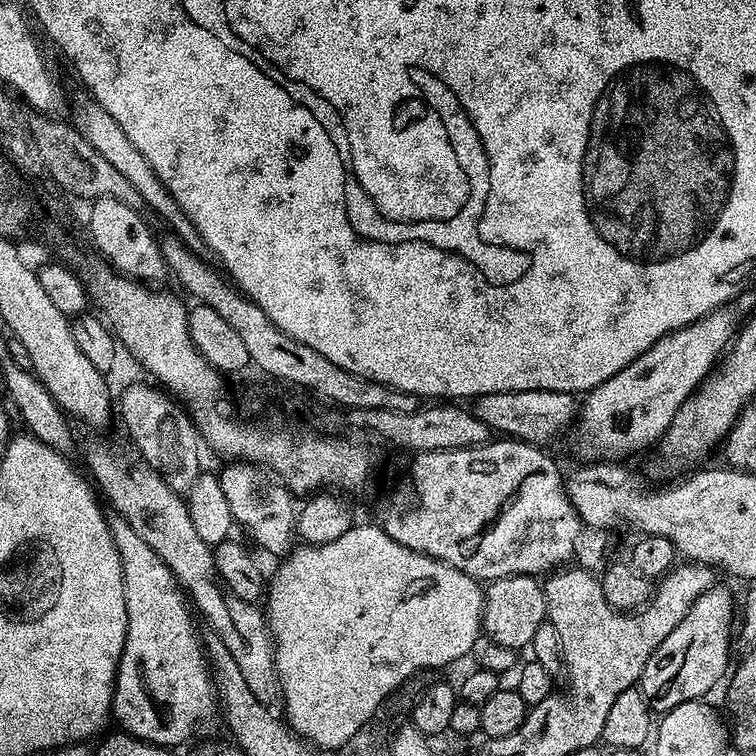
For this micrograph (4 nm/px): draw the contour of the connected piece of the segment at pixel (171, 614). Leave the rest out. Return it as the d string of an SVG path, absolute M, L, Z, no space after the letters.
M119 514L108 516L108 533L114 538L114 546L118 550L118 558L122 562L122 582L124 583L124 597L126 598L126 638L124 639L124 649L120 655L120 665L116 671L116 689L112 695L112 716L124 727L121 729L127 735L134 736L137 740L147 740L150 744L158 744L169 750L175 750L179 744L194 739L215 716L218 716L216 681L212 678L212 670L204 651L201 633L196 633L197 617L194 615L193 605L190 603L185 590L180 587L176 576L170 570L170 566L166 566L166 562L162 562L162 558L158 558L158 553L142 539L142 534L138 534L138 530L134 530L134 526L130 526L130 522L124 516Z

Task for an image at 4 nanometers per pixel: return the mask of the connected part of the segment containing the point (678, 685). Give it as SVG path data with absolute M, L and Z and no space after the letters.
M714 586L706 590L694 602L686 618L666 634L662 646L650 654L638 687L648 699L653 713L665 714L680 703L707 697L707 692L720 679L725 679L729 671L728 651L732 648L732 611L735 608L737 611L738 604L732 601L730 589Z

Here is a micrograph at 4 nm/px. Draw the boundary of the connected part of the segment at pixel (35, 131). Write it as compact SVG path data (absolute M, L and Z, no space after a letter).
M42 114L29 117L26 120L28 132L42 154L45 173L49 177L52 175L52 184L57 189L68 194L73 192L85 202L96 200L99 196L113 196L118 198L118 202L130 206L130 210L138 213L145 211L142 194L138 194L137 188L123 174L118 174L118 170L114 170L114 166L110 166L110 162L106 162L106 158L102 158L102 154L98 154L98 150L94 150L94 146L90 146L90 142L86 142L86 138L82 138L82 134L78 134L71 123L62 124Z

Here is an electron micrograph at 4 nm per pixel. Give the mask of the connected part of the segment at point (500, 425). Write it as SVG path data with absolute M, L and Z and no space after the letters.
M522 390L521 392L499 392L477 396L474 400L476 417L486 422L493 433L504 438L525 440L527 444L549 446L564 431L573 427L578 416L578 400L573 393L554 390Z

